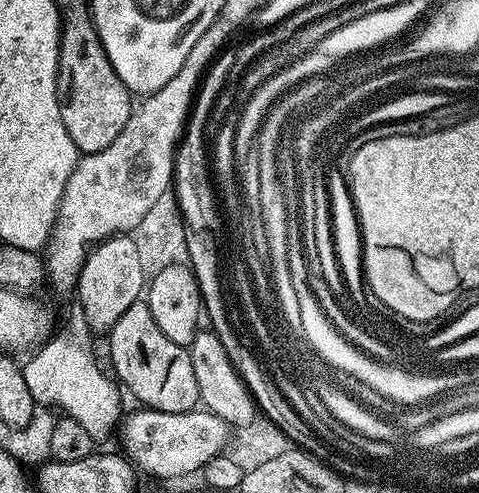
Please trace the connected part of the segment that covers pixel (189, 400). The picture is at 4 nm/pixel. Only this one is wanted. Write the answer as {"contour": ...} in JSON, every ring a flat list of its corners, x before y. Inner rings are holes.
{"contour":[[148,302,133,303,131,309,124,311,119,321,115,321,107,338,109,338,109,355,113,358,112,374,126,392,129,390,141,402,138,404,144,405,148,410,163,413,183,413,192,411,198,406,199,385,195,385,195,369,191,365,189,352,186,348,175,345,175,341,171,341,171,337,167,337,163,329,155,325,155,317,151,317]]}

